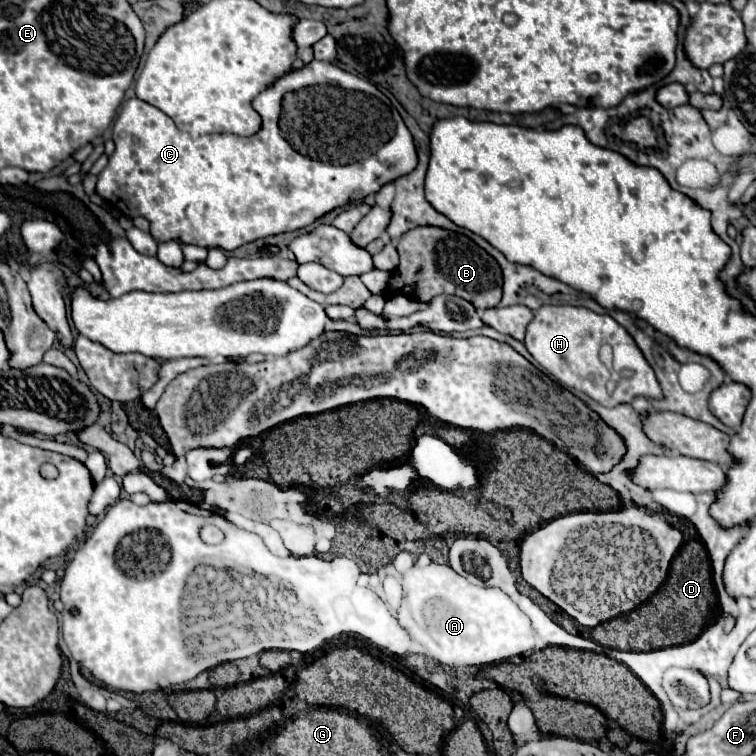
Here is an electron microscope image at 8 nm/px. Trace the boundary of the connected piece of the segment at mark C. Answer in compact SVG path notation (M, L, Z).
M312 61L308 65L304 65L302 69L294 69L288 75L284 75L276 85L272 85L270 89L262 91L256 99L254 99L254 109L262 115L262 129L252 135L252 137L238 137L238 135L202 135L202 139L192 139L188 137L188 133L180 131L174 121L170 117L166 117L160 109L148 105L146 101L140 99L130 99L122 105L122 111L114 123L114 143L116 143L116 151L108 161L108 167L104 169L104 175L98 175L98 185L96 191L98 195L102 195L112 207L118 207L126 217L134 219L136 215L142 215L150 221L150 233L156 241L178 241L178 243L192 243L192 245L200 245L200 247L220 247L226 251L232 251L244 243L268 237L268 235L276 235L276 233L288 233L288 231L296 231L302 227L308 227L310 223L314 223L318 217L326 215L328 211L342 207L354 199L364 199L366 195L372 195L376 191L380 191L380 187L384 183L390 183L406 173L410 173L416 167L416 149L412 143L412 135L406 129L402 117L398 115L396 107L390 103L390 99L380 93L380 89L376 85L372 85L366 79L360 79L352 73L342 71L340 67L332 65L332 63L324 63L324 61Z

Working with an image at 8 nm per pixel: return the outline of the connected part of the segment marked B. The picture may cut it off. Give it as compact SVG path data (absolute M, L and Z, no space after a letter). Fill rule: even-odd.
M416 227L398 241L400 265L392 275L390 291L400 293L406 283L416 283L414 299L430 301L436 295L458 295L476 309L496 307L502 299L502 271L492 255L462 233L440 227Z

